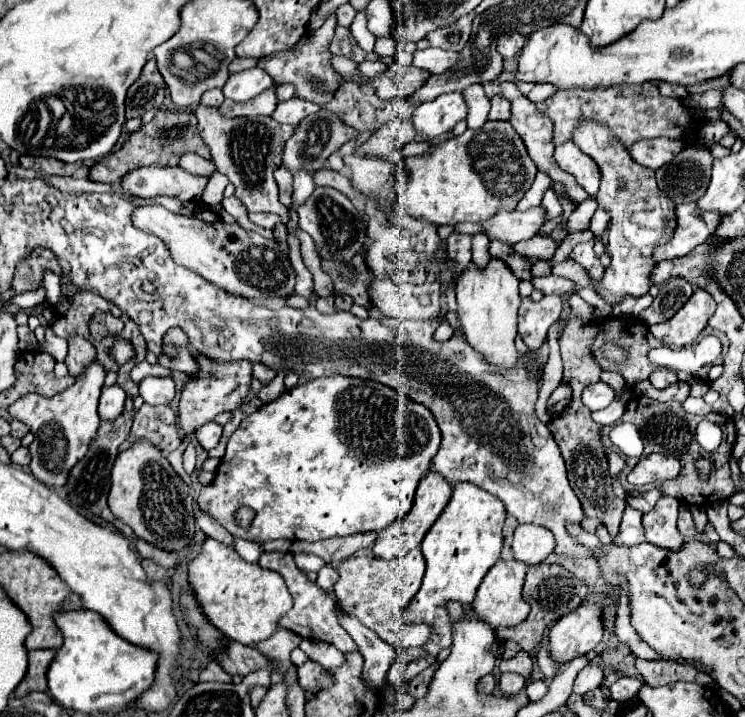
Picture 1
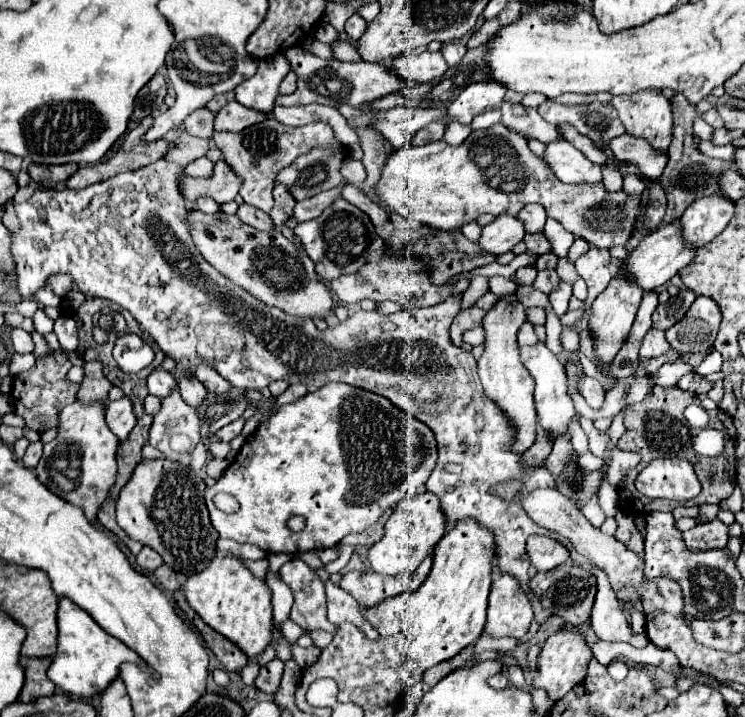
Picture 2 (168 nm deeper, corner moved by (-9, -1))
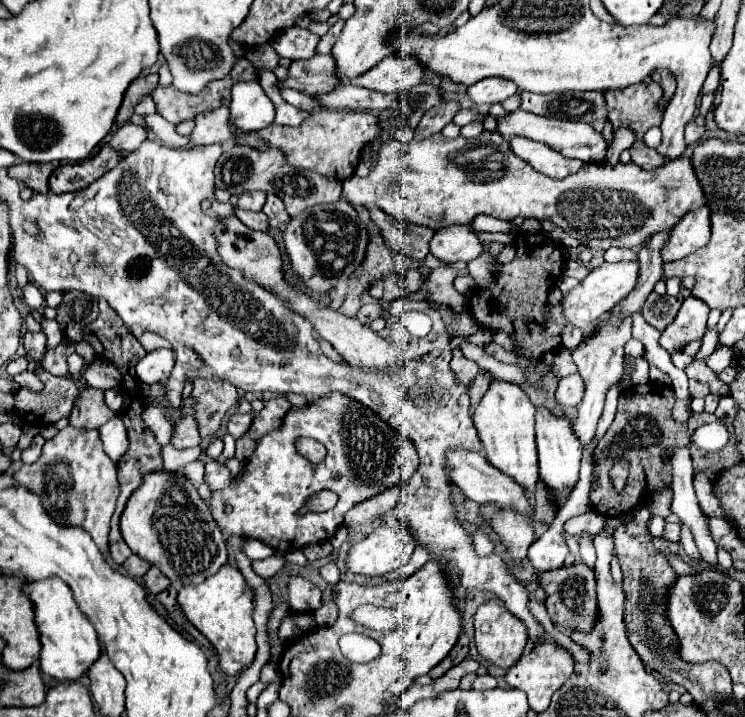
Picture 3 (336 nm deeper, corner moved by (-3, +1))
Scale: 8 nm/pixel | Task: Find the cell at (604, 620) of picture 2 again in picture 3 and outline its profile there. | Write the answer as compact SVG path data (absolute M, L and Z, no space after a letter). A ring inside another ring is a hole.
M584 535L584 539L578 539L578 541L580 541L582 561L584 561L588 567L594 567L594 563L596 563L596 551L594 551L592 539L588 539L588 535Z

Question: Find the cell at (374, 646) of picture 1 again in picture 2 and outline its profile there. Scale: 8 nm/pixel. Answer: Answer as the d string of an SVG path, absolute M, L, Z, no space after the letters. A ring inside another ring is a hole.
M330 577L324 579L322 583L324 583L324 587L326 587L328 617L330 617L330 621L332 621L334 625L340 625L342 621L346 621L346 623L356 625L368 639L372 639L372 641L380 639L380 633L366 621L366 617L364 617L362 611L360 611L358 601L356 601L350 593L346 593L338 583L330 581Z

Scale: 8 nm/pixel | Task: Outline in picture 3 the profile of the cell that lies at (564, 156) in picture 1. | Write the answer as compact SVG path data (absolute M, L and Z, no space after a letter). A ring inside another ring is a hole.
M510 137L508 143L510 143L510 149L520 159L524 159L536 171L540 171L552 179L564 179L564 177L576 173L584 165L584 163L580 163L580 159L568 159L568 157L544 147L544 143L536 143L532 139Z

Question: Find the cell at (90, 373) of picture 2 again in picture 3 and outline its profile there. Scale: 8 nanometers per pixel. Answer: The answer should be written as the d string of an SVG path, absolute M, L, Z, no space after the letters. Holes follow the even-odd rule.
M88 387L80 393L76 407L70 413L70 425L76 429L98 429L102 427L112 415L112 409L104 403L104 391Z

